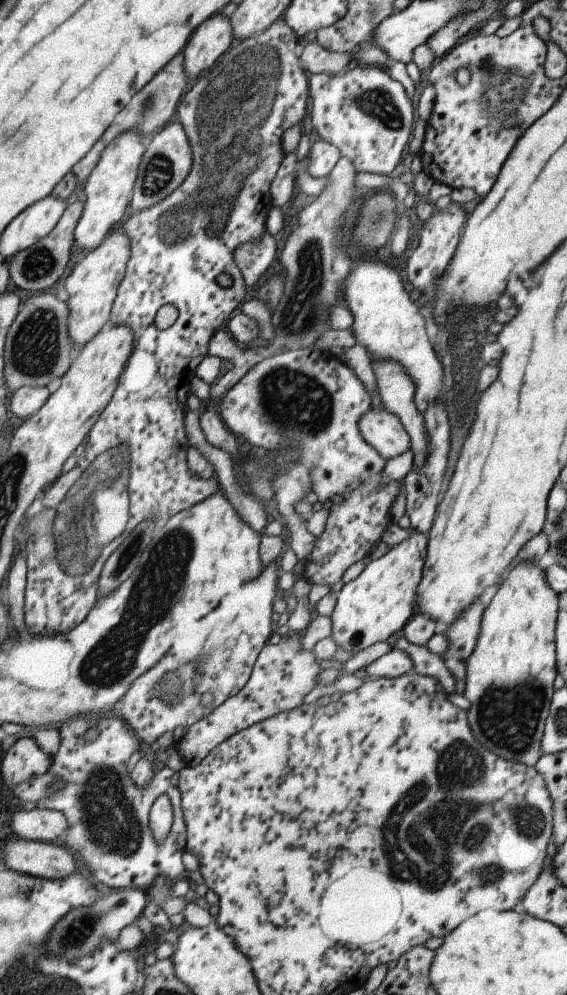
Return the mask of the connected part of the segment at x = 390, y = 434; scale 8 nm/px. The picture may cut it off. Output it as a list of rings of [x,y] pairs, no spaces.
[[[370,408],[361,419],[360,429],[366,441],[386,459],[403,454],[410,448],[405,426],[385,408],[380,412]]]

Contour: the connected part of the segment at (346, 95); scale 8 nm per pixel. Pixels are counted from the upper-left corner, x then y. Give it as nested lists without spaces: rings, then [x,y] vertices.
[[[353,64],[346,71],[332,75],[326,72],[311,73],[310,96],[312,100],[311,120],[318,135],[339,147],[343,157],[353,161],[357,171],[384,174],[387,176],[401,160],[403,148],[409,140],[413,126],[413,102],[405,94],[403,86],[379,65]]]

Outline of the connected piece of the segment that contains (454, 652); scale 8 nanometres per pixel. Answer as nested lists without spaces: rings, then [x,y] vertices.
[[[482,597],[471,601],[456,619],[447,626],[439,628],[439,631],[447,638],[447,648],[437,655],[455,682],[458,680],[461,682],[466,675],[465,661],[475,648],[487,599],[488,597]]]

